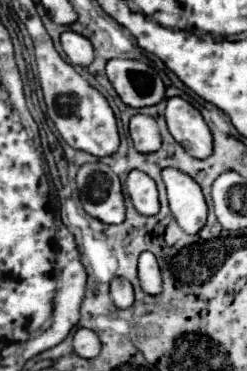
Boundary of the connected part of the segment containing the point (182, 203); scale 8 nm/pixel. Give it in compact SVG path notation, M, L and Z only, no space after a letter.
M164 168L162 180L168 192L168 206L180 224L180 228L188 234L196 234L206 224L206 202L200 186L184 172L176 168Z

